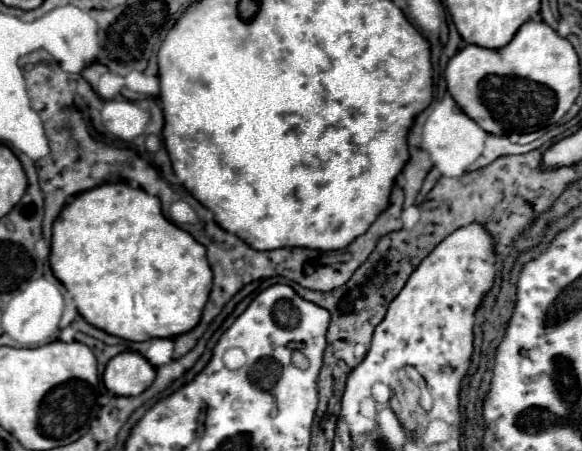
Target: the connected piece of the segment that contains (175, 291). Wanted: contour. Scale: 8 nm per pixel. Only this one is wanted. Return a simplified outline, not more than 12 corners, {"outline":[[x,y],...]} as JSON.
{"outline":[[104,183],[54,221],[50,267],[90,325],[188,333],[206,247]]}

